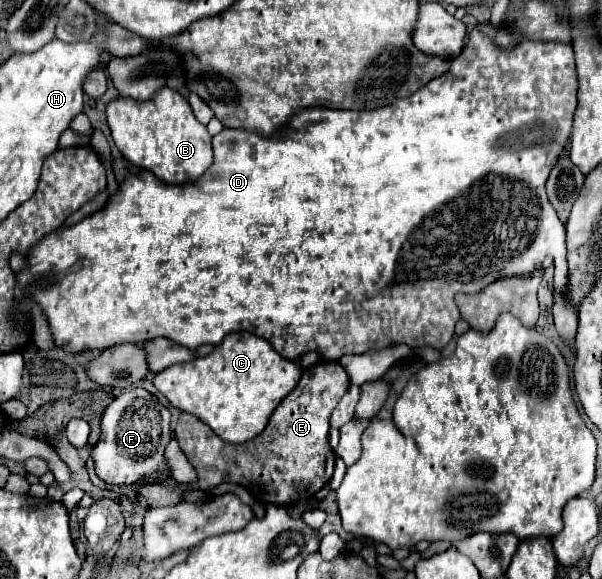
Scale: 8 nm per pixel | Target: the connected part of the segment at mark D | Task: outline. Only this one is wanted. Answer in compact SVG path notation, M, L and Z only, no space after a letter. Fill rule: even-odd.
M472 30L468 34L468 40L466 40L466 46L462 50L460 56L452 58L450 60L450 68L446 74L430 80L426 86L422 86L418 92L414 92L412 96L408 98L400 98L396 100L394 104L390 106L384 106L384 108L376 108L376 110L368 110L368 112L358 112L358 110L330 110L330 108L308 108L308 110L302 110L298 114L292 116L292 122L290 126L280 134L272 136L272 138L262 138L254 132L248 132L248 130L232 130L232 128L224 128L222 132L216 134L212 138L212 148L214 153L214 160L210 170L206 170L206 174L202 178L198 178L198 182L192 182L192 184L186 184L186 186L170 186L170 184L162 184L160 180L156 180L154 174L150 172L140 172L138 176L128 176L120 190L112 196L110 204L84 218L82 222L74 224L72 228L66 228L66 230L60 230L60 232L52 232L48 234L44 240L40 240L32 250L30 254L26 256L28 260L28 270L18 274L18 290L16 290L16 298L30 310L32 308L32 302L36 300L46 318L48 318L48 324L50 324L50 330L52 330L52 336L54 336L54 342L58 348L62 350L68 350L68 352L82 352L86 348L96 348L96 350L104 350L104 348L110 348L114 344L140 344L144 340L150 340L150 338L158 338L158 336L164 336L168 340L174 340L176 344L184 346L184 348L198 348L200 344L220 344L224 336L232 334L232 332L238 332L238 330L246 330L246 332L252 332L260 338L266 338L268 342L272 342L274 350L278 350L278 354L282 354L284 358L288 360L298 360L304 352L318 352L320 356L328 358L328 360L338 360L346 354L364 354L364 352L370 352L370 350L382 350L382 348L388 348L390 344L408 344L408 346L432 346L436 350L442 350L452 334L454 334L454 324L458 322L458 308L454 304L454 296L464 292L464 294L476 294L478 290L484 290L488 284L496 282L498 278L512 278L512 276L530 276L534 274L536 270L542 268L542 260L546 256L551 256L554 259L554 324L556 324L556 330L562 338L566 338L572 346L572 340L576 336L576 326L578 326L578 312L576 308L566 302L568 298L564 296L564 290L566 290L566 282L568 282L568 264L566 264L566 230L564 230L564 224L558 220L556 216L556 210L552 208L552 204L548 202L546 198L546 180L550 176L550 170L554 168L568 136L570 136L570 128L572 128L572 118L574 118L574 110L576 110L576 90L578 90L578 82L576 82L576 70L574 70L574 54L572 54L572 46L562 46L558 42L520 42L518 46L510 48L510 50L504 50L500 48L490 36L486 36L484 32L480 30Z

